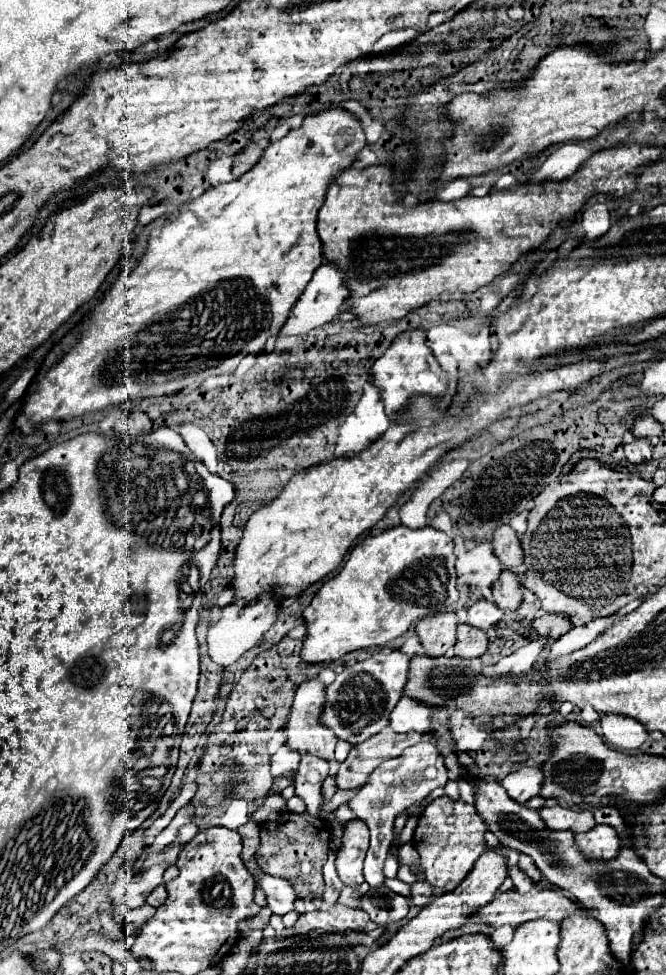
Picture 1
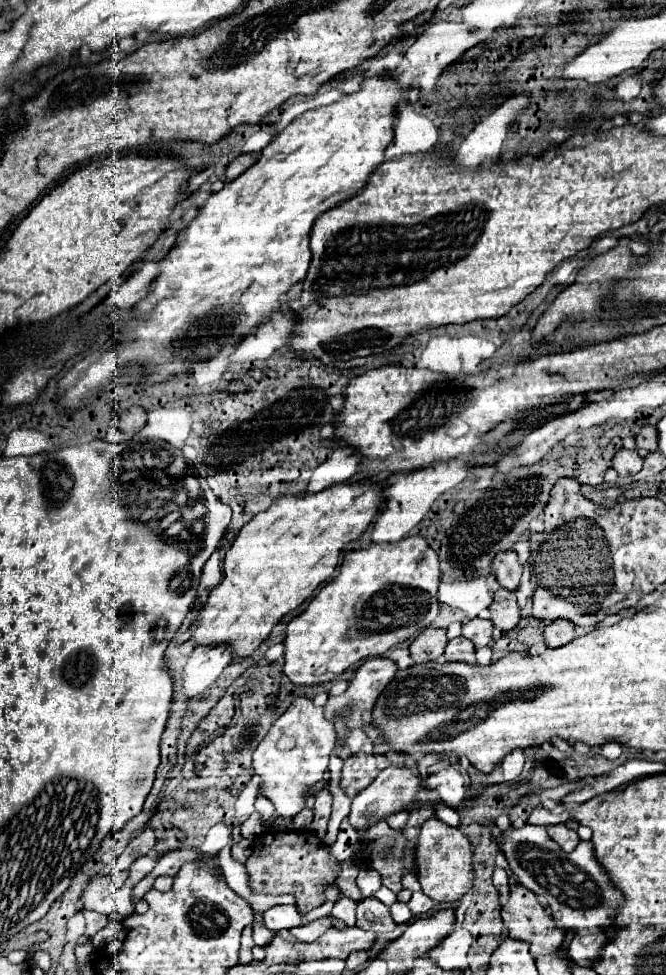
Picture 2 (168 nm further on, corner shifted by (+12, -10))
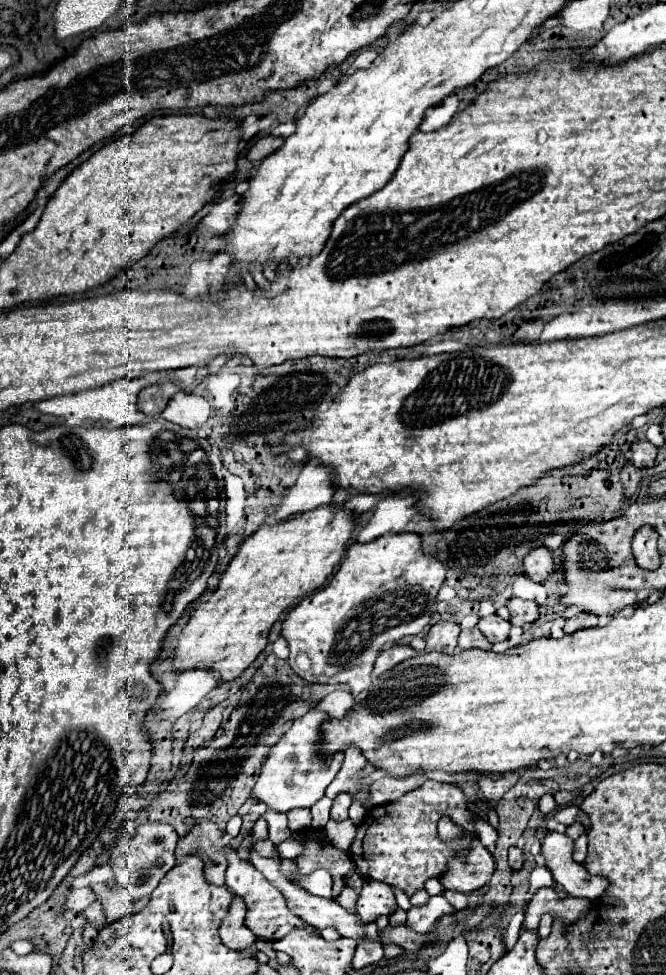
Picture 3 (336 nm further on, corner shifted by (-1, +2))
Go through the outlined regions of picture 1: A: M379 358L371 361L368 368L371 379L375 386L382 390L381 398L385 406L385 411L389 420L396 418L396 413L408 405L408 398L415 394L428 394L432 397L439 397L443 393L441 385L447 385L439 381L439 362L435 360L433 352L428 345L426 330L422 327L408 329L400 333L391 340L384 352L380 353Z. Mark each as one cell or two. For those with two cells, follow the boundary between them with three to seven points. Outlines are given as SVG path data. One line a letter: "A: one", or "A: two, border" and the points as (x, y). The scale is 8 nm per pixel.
A: one

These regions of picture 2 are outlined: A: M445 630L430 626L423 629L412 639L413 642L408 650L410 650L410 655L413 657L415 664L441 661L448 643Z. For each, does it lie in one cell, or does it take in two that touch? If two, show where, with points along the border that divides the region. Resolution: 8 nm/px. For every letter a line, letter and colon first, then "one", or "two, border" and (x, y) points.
A: one

